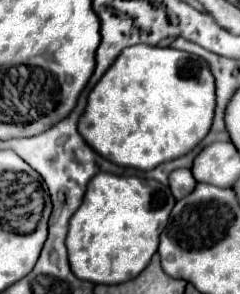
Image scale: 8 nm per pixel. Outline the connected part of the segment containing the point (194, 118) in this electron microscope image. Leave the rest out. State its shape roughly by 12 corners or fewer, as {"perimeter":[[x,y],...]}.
{"perimeter":[[134,45],[92,89],[78,131],[150,171],[210,133],[204,59]]}

